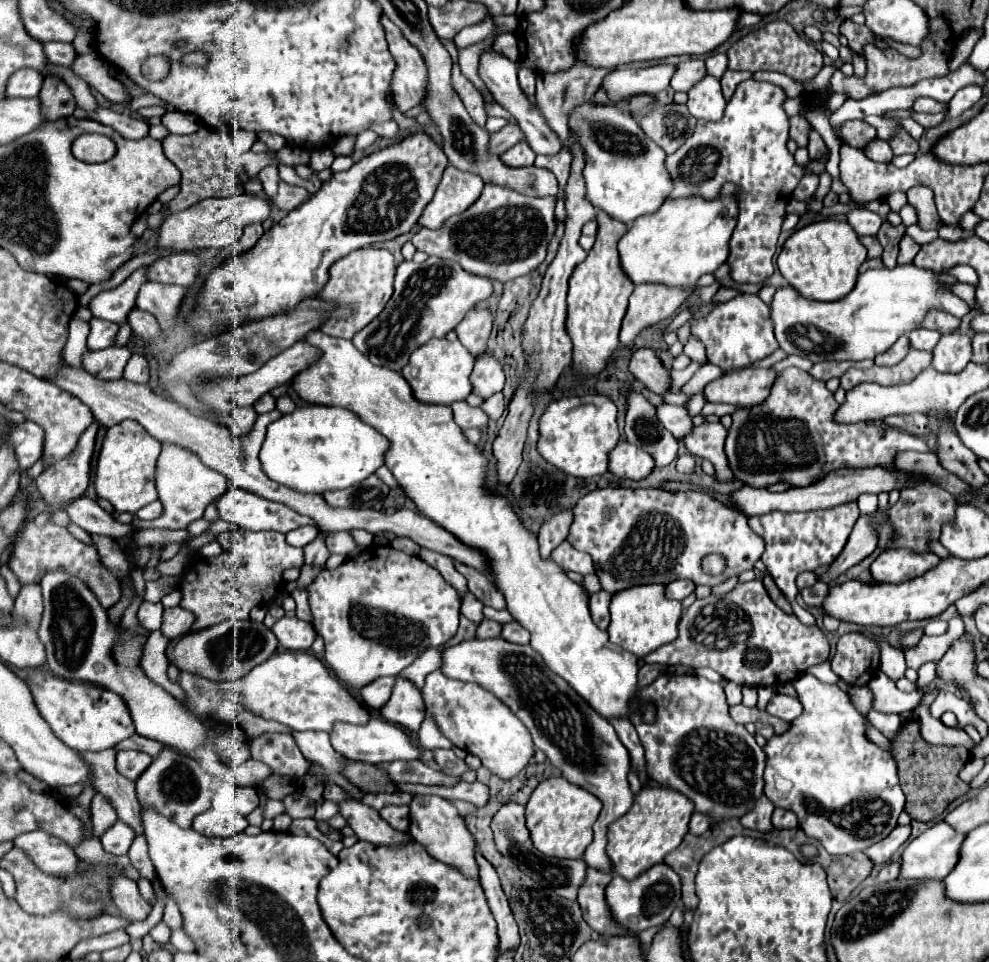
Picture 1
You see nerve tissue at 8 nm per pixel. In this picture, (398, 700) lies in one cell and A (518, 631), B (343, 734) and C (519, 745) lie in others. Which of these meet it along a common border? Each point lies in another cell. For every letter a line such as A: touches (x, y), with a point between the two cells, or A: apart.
A: apart
B: touches (398, 725)
C: touches (423, 703)

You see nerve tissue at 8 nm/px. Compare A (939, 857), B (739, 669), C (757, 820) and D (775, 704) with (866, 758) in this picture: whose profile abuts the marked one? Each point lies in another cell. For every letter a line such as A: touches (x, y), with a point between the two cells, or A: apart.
A: apart
B: touches (799, 676)
C: touches (769, 799)
D: touches (801, 711)

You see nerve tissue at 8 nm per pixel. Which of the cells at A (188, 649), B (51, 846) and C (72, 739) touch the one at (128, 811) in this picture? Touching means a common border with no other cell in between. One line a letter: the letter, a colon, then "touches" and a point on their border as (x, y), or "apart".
A: apart
B: apart
C: touches (103, 749)

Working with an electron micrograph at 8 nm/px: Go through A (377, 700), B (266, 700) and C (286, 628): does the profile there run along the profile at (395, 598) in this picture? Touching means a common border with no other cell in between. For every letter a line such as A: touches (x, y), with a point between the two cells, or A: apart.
A: touches (375, 679)
B: touches (335, 674)
C: touches (313, 627)

